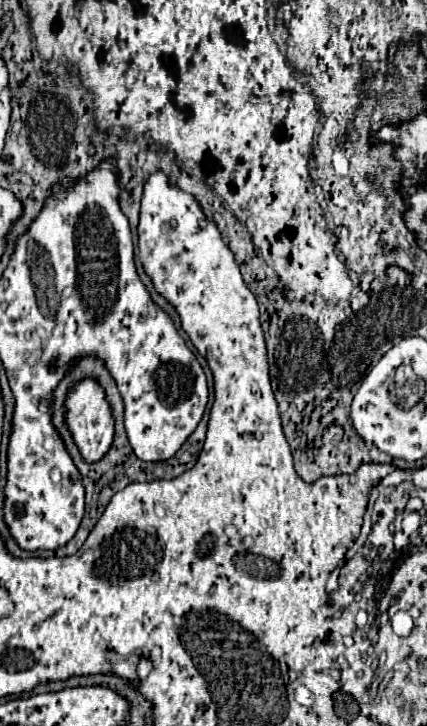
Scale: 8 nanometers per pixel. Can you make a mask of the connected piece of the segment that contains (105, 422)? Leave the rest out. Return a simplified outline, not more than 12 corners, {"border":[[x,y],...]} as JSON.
{"border":[[96,378],[72,384],[64,422],[84,462],[106,456],[114,414]]}

